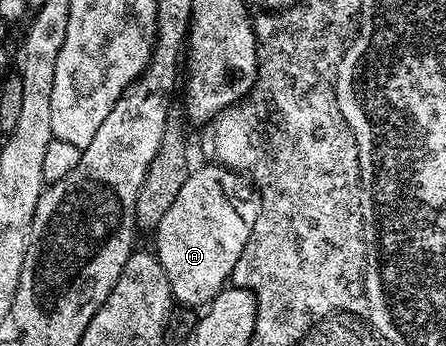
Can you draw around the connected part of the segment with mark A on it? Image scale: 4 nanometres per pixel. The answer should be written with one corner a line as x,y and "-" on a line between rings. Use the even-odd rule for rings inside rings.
206,165
192,169
185,184
181,184
181,192
177,192
177,200
169,204
169,212
161,216
153,231
153,253
165,268
172,299
192,308
206,307
228,285
259,215
258,193
240,171

